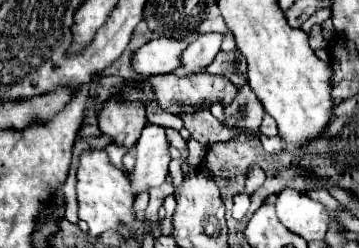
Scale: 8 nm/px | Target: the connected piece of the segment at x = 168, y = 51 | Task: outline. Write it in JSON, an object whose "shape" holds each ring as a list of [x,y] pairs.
{"shape":[[[160,37],[152,39],[144,47],[140,47],[134,55],[134,69],[144,75],[160,75],[160,73],[172,73],[182,67],[180,55],[186,49],[186,39],[172,39],[172,37]]]}

